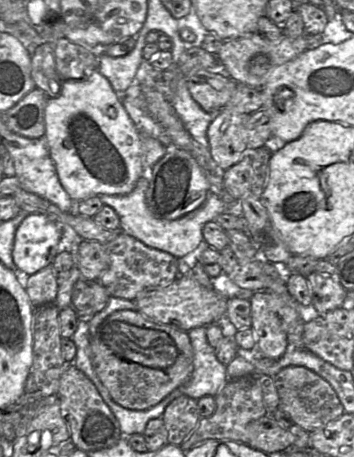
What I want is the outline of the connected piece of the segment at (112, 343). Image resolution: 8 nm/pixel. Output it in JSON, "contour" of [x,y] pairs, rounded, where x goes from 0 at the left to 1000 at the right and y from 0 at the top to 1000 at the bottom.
{"contour":[[[336,678],[305,691],[257,744],[263,805],[316,873],[370,897],[421,895],[489,853],[534,834],[545,814],[548,772],[528,724],[489,711],[441,707],[390,678]]]}

